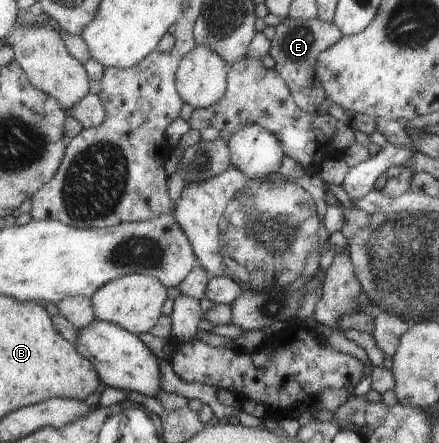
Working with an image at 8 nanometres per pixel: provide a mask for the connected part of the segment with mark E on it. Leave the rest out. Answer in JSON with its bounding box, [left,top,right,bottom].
[269,17,343,114]

